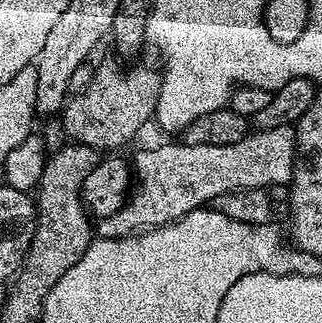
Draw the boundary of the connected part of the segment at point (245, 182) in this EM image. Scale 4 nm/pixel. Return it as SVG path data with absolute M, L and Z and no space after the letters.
M289 124L273 130L248 131L241 142L229 142L225 146L176 142L141 150L133 159L134 190L121 210L96 223L96 235L102 239L115 239L163 228L188 216L193 210L210 205L218 196L239 192L243 188L275 190L278 184L290 185L296 155L295 129Z

